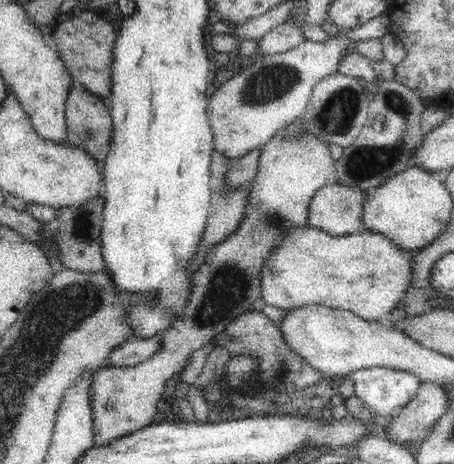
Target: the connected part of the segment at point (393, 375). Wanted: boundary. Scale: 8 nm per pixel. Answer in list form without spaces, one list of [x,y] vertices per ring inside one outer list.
[[[373,367],[373,369],[361,369],[348,373],[339,377],[331,377],[336,379],[334,383],[331,383],[333,390],[340,389],[344,382],[351,382],[355,397],[361,402],[367,405],[367,408],[375,414],[381,420],[387,420],[394,416],[399,409],[405,407],[405,405],[415,397],[420,387],[419,380],[410,373],[405,371],[395,371],[394,369],[383,369],[381,367]]]

